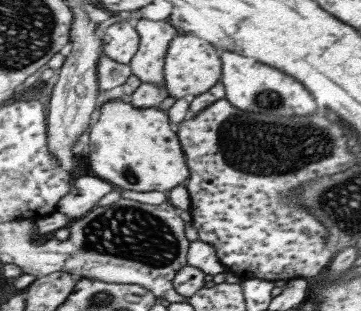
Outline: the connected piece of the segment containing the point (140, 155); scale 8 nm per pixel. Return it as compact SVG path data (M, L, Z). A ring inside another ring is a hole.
M109 99L98 102L99 117L89 127L88 163L95 175L110 184L117 190L129 189L129 191L161 191L167 194L173 187L181 185L189 177L189 168L185 166L185 156L181 153L176 133L169 129L166 112L158 108L147 107L137 109L131 103L123 99Z

